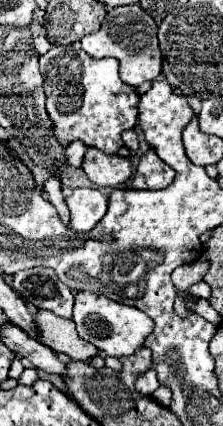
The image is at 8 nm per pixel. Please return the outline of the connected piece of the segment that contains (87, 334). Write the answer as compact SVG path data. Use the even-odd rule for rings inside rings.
M81 290L75 294L75 308L73 308L73 322L77 326L77 332L83 340L97 346L101 352L113 358L131 356L139 346L143 346L143 340L153 330L153 320L145 316L145 312L119 304L111 298L105 298L103 294Z

